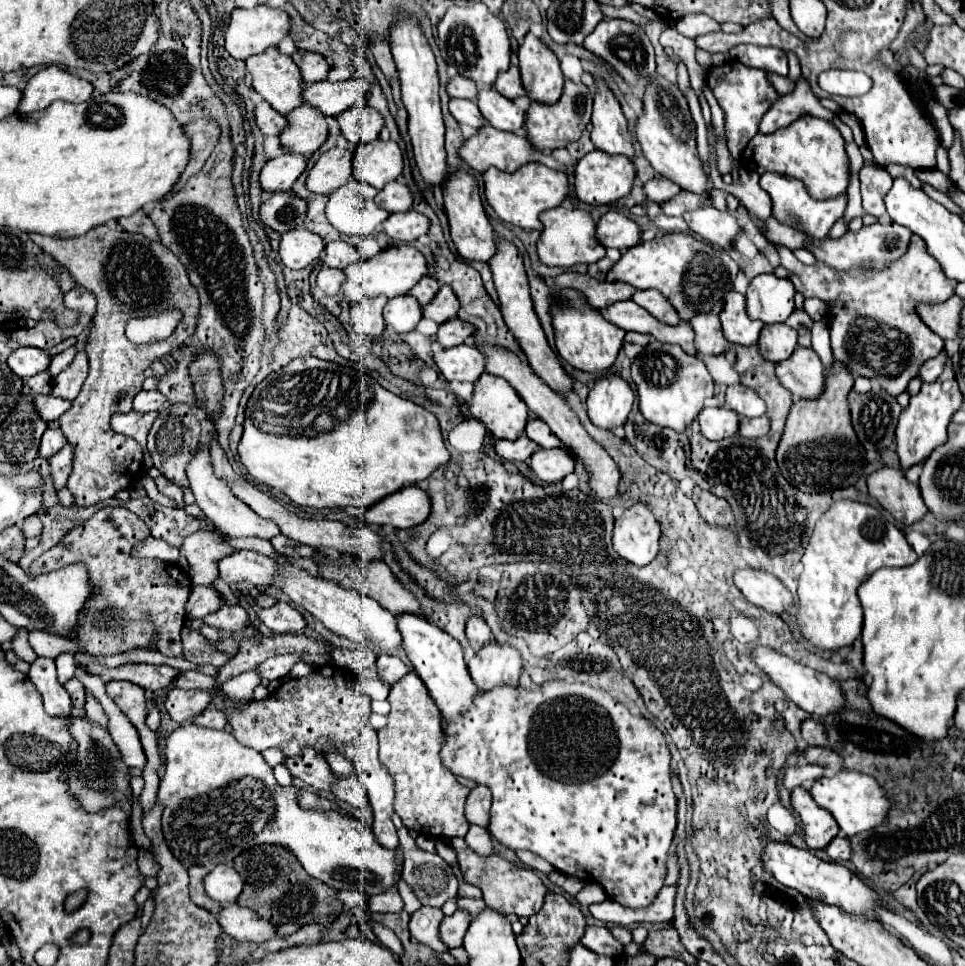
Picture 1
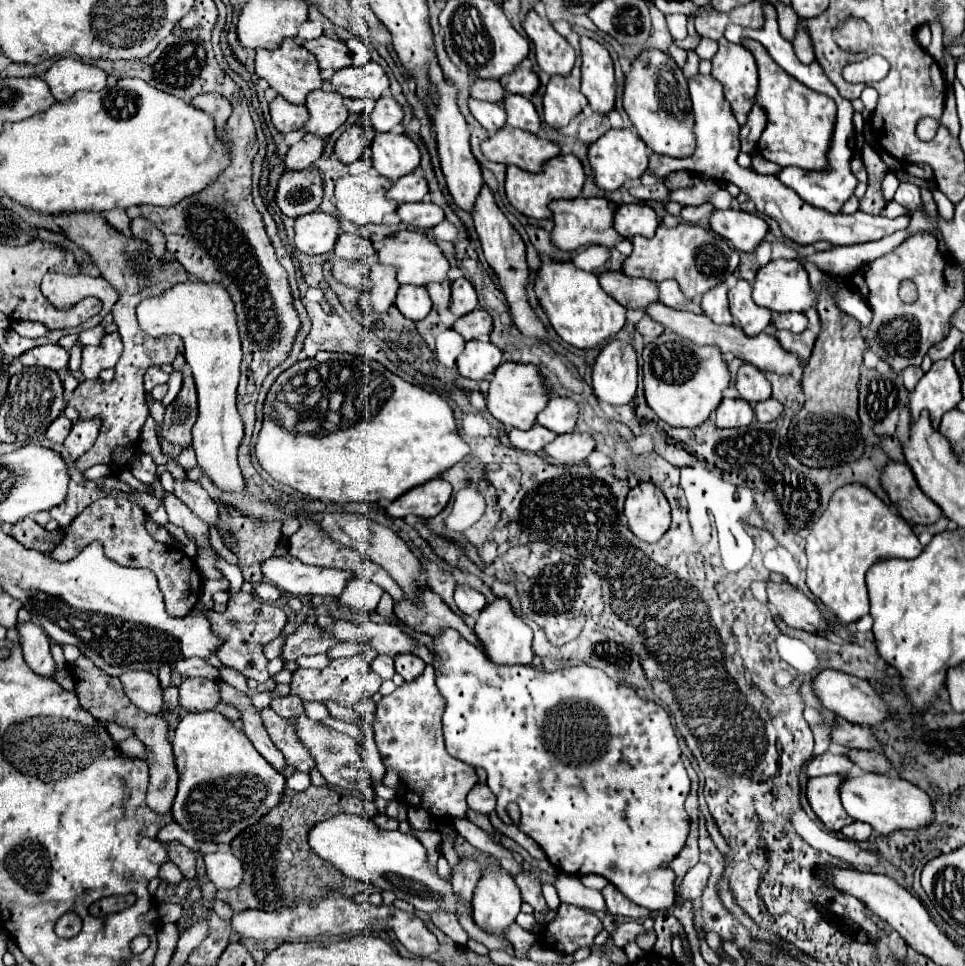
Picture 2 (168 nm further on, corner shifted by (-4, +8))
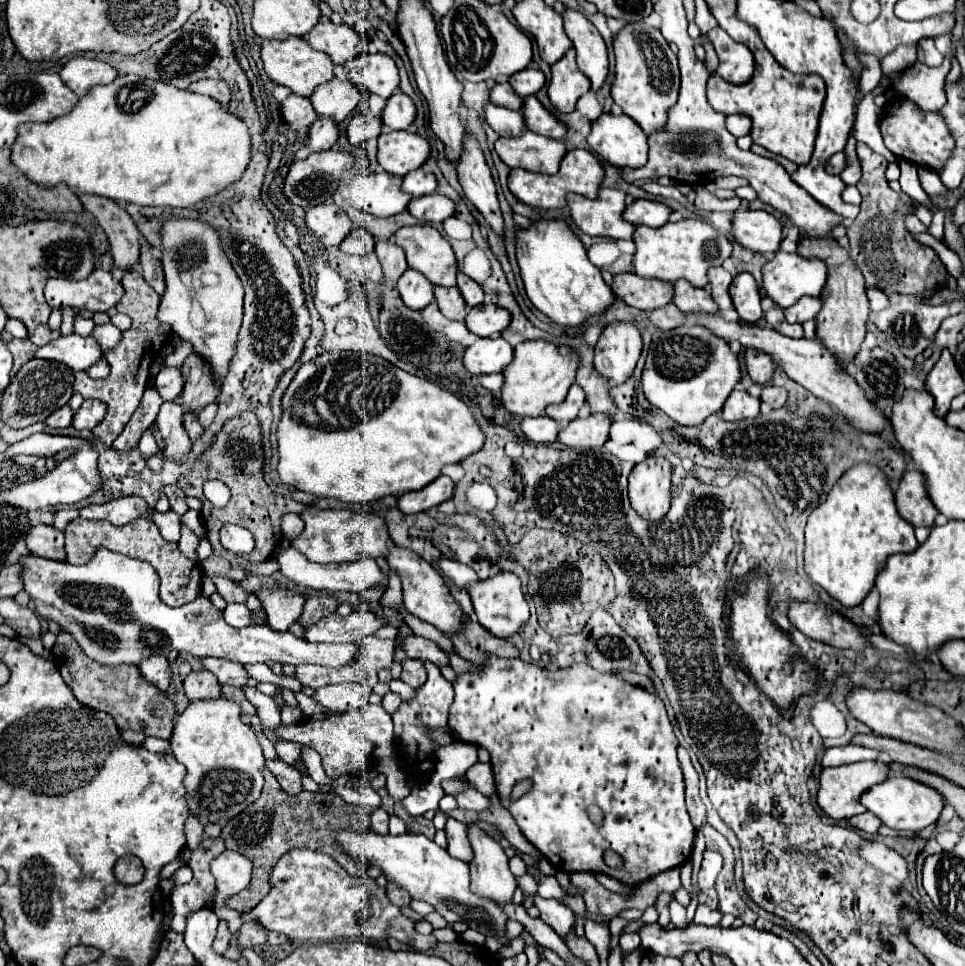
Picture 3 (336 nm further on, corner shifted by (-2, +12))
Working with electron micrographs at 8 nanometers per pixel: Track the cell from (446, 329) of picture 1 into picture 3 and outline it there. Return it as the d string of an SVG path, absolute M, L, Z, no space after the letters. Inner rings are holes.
M480 304L476 308L470 308L466 316L466 328L476 336L486 338L500 336L508 324L510 324L510 312L496 304Z

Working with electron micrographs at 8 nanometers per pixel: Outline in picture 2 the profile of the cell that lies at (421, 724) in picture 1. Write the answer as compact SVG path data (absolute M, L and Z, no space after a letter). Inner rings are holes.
M426 666L424 674L384 696L376 708L376 744L386 766L384 784L394 788L404 804L430 810L434 818L450 822L466 816L466 796L478 782L476 770L446 752L442 738L444 698L436 688L434 668Z

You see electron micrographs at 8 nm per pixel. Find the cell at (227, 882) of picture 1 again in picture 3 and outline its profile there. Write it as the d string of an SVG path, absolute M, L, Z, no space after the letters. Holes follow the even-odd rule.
M224 850L220 856L216 856L212 860L210 870L212 870L212 876L216 880L216 890L218 890L214 910L218 912L218 918L228 920L230 932L236 932L242 926L242 918L240 918L240 914L222 914L222 912L228 912L228 908L224 906L224 900L248 886L252 862L238 852Z

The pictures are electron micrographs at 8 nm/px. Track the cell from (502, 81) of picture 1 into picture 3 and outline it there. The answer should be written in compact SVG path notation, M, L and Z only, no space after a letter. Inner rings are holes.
M526 68L524 72L516 72L516 76L510 76L508 82L524 98L530 94L536 94L544 86L546 78L538 68Z

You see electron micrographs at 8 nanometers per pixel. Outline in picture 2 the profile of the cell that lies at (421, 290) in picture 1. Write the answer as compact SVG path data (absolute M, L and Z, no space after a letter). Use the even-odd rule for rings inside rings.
M450 282L428 284L426 290L434 302L434 310L446 310L450 306Z

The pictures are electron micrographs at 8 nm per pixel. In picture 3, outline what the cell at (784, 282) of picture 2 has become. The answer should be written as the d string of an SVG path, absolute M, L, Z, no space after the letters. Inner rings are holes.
M778 250L776 256L762 266L762 288L760 292L776 302L780 308L792 306L802 296L820 296L826 282L826 266L820 260L806 260L798 254L788 254Z

